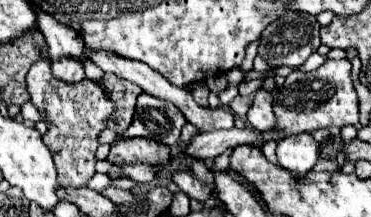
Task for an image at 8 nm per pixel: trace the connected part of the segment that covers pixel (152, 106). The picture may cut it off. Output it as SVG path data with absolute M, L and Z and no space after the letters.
M140 94L134 120L124 132L124 138L148 138L166 146L174 146L184 124L186 118L174 104L148 94Z

